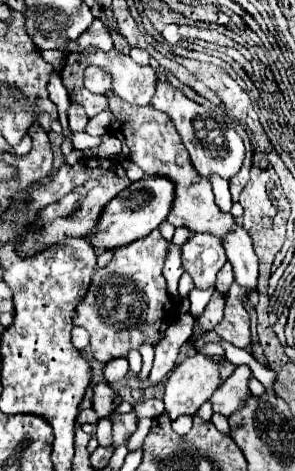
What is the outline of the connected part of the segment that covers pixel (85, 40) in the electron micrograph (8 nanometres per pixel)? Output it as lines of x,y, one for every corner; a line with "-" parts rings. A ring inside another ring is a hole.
98,19
98,23
92,23
92,27
86,29
76,41
70,41
66,49
70,53
80,53
80,49
86,49
86,47
90,46
96,46
105,52
114,48
114,41
110,36
110,31
100,19

